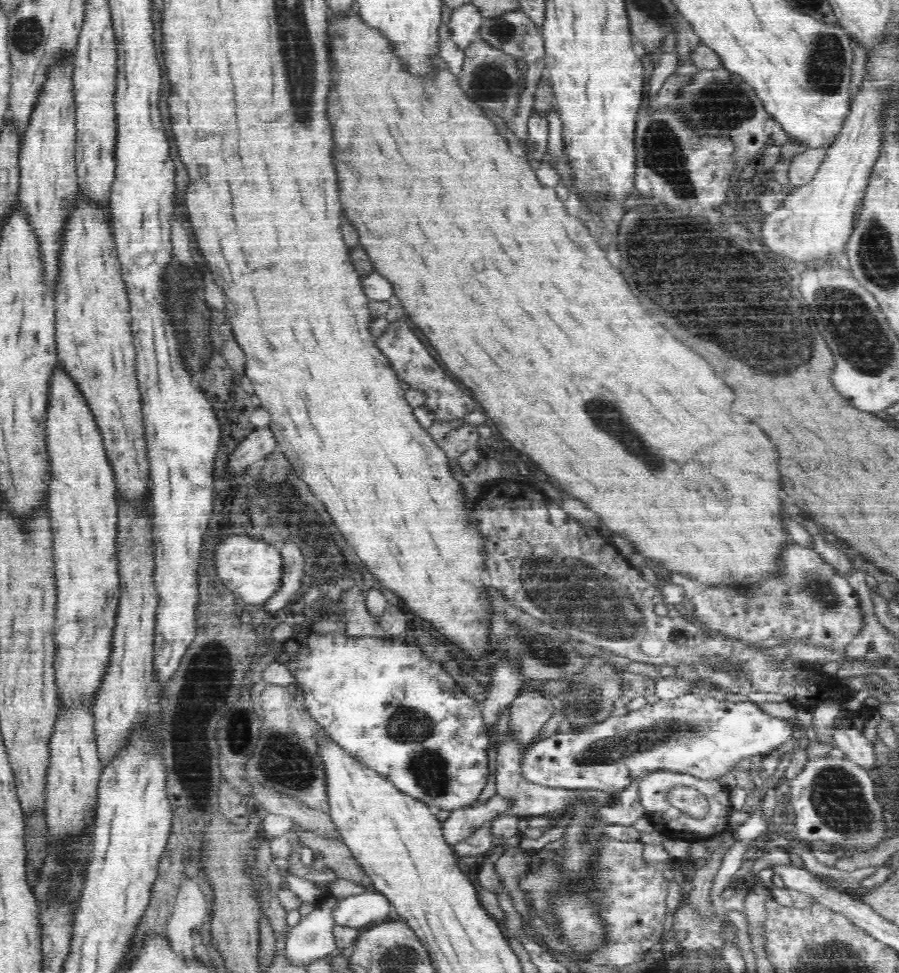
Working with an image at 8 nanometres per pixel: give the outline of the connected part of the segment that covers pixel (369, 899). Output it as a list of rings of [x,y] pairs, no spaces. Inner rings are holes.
[[[375,890],[358,896],[348,896],[334,901],[329,917],[332,925],[349,928],[368,928],[384,923],[389,912],[389,903]]]

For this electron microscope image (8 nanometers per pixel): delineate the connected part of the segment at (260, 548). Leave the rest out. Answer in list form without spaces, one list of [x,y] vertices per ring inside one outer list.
[[[246,536],[228,538],[216,550],[216,564],[218,575],[222,577],[226,587],[240,593],[242,604],[265,603],[282,588],[284,557],[274,544]]]

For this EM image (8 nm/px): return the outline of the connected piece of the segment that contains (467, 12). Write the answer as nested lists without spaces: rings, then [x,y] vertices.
[[[472,2],[457,8],[451,14],[448,24],[451,32],[450,39],[456,45],[464,50],[478,36],[480,28],[483,24],[483,16],[481,12],[473,5]]]

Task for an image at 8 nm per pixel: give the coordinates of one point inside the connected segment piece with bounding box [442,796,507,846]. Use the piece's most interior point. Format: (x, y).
(459, 824)

